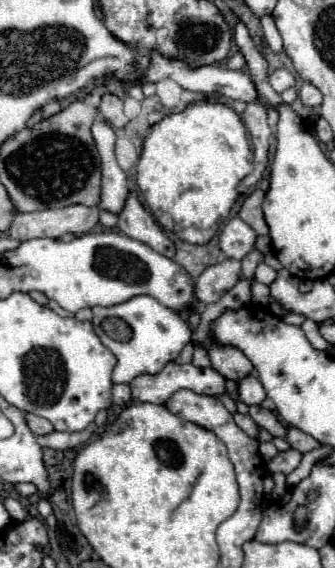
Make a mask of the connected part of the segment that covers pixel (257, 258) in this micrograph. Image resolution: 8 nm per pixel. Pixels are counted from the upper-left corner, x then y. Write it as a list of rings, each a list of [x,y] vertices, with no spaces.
[[[252,250],[250,254],[246,254],[246,256],[242,258],[242,276],[244,276],[244,278],[252,278],[258,262],[262,262],[262,254],[260,254],[258,250]]]

